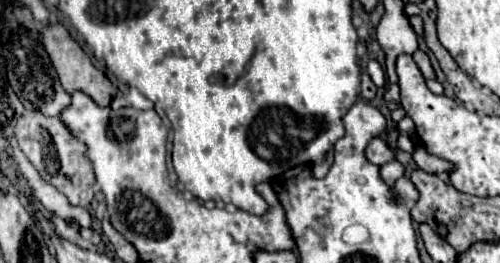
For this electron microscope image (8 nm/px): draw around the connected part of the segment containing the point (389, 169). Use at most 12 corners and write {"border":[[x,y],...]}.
{"border":[[395,159],[381,167],[381,177],[393,185],[403,167]]}

